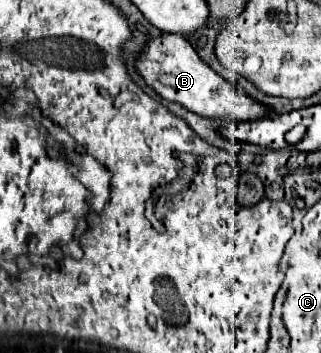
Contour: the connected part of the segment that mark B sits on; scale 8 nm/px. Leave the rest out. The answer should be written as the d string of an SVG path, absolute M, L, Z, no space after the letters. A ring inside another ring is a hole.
M163 33L153 37L145 43L143 51L135 63L137 73L145 79L145 83L157 91L163 99L183 105L185 109L203 115L203 117L217 117L225 123L229 121L247 121L247 119L261 119L267 115L267 107L251 99L239 85L227 83L221 75L217 75L207 63L195 55L195 49L187 43L183 35Z

